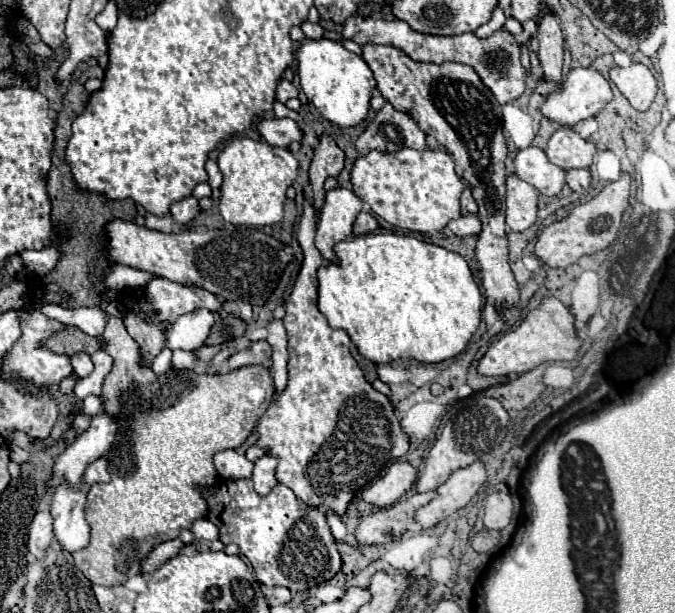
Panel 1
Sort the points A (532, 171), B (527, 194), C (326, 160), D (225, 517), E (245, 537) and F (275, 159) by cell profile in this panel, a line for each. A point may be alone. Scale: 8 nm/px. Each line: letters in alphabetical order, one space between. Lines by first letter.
A
B
C
D E
F

